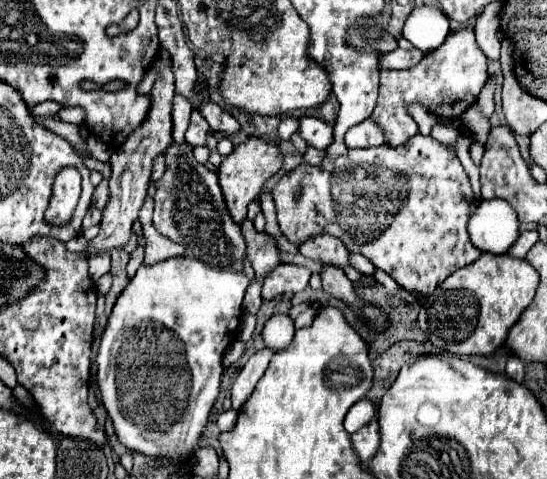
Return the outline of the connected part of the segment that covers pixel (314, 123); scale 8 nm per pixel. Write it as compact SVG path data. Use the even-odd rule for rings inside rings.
M300 117L298 135L316 149L326 149L332 143L332 125L318 117Z

